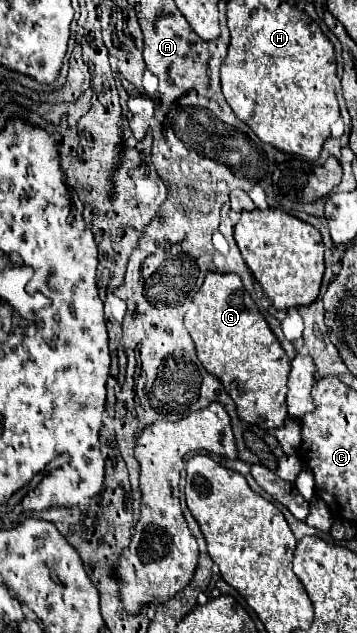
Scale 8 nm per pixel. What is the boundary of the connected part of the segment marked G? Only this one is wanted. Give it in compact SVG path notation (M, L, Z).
M210 271L204 285L194 295L184 315L184 323L196 343L200 363L222 381L224 389L238 405L240 419L262 429L282 427L288 417L286 383L290 361L266 319L254 305L250 293L244 289L242 279L234 273Z

